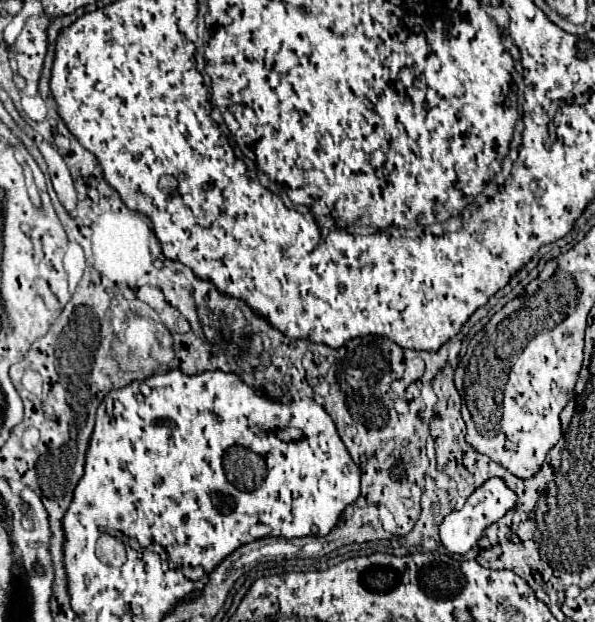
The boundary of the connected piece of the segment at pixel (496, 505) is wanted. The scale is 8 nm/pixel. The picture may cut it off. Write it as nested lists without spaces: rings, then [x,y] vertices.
[[[498,476],[488,478],[480,488],[488,488],[488,490],[476,490],[464,504],[462,510],[452,512],[444,518],[444,522],[440,524],[440,540],[446,546],[448,552],[452,554],[466,554],[470,548],[476,546],[476,542],[480,540],[484,528],[488,528],[490,524],[494,524],[496,520],[500,520],[504,514],[508,514],[510,510],[514,510],[518,506],[518,496],[514,490],[510,490],[506,486],[506,482]]]

